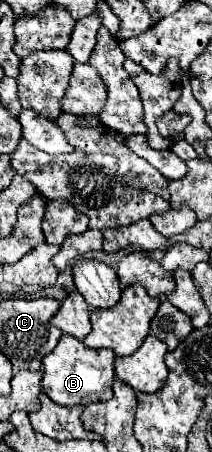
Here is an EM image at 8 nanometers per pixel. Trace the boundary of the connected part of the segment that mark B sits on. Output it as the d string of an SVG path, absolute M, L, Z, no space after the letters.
M62 335L56 349L42 361L42 389L58 405L88 405L92 401L108 401L114 381L112 349L90 349L80 339Z

